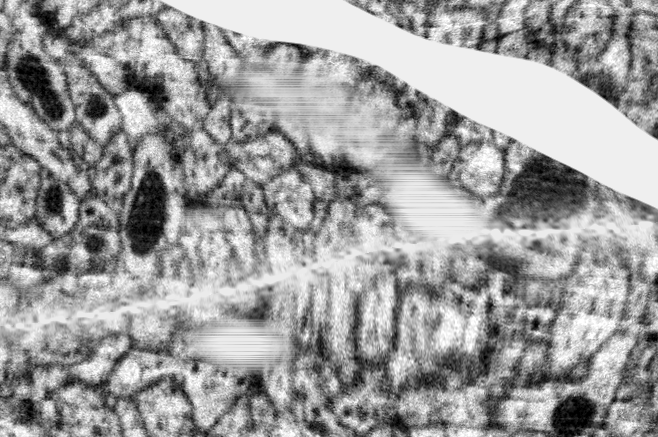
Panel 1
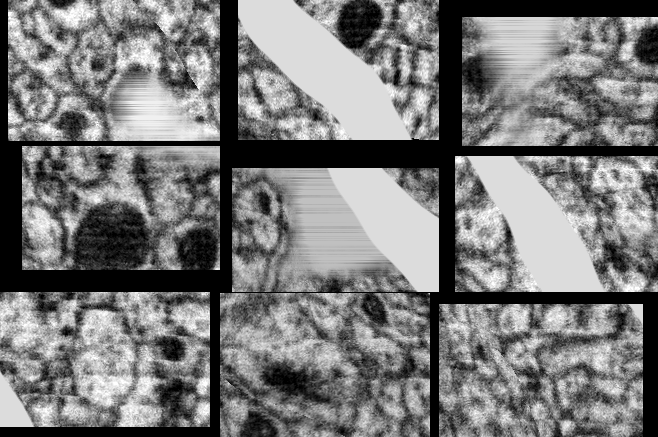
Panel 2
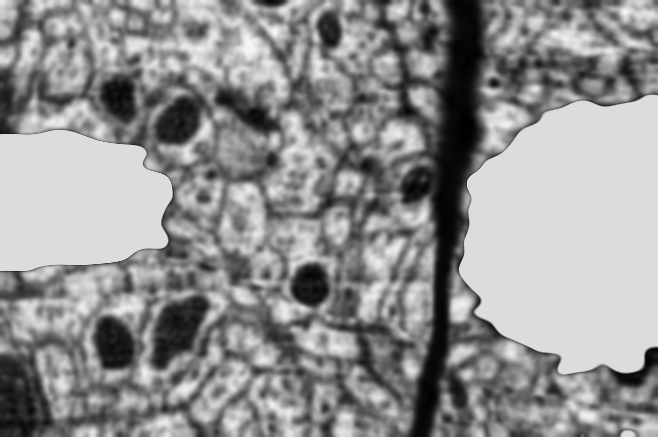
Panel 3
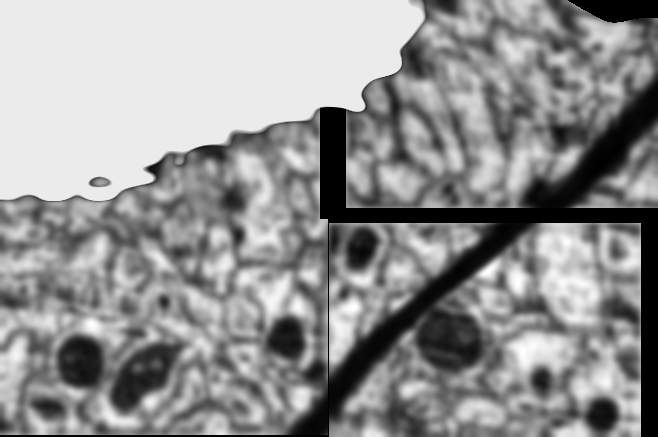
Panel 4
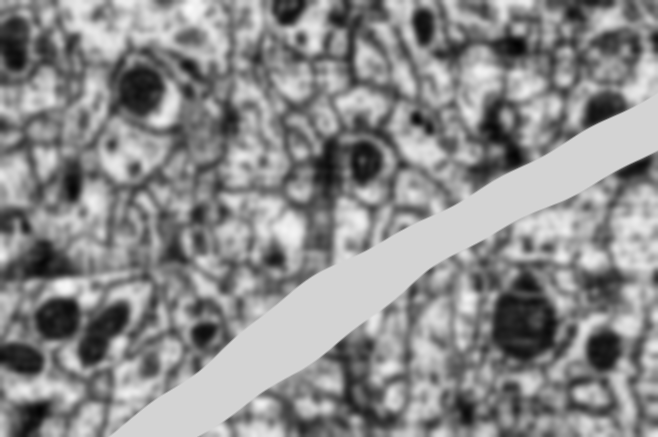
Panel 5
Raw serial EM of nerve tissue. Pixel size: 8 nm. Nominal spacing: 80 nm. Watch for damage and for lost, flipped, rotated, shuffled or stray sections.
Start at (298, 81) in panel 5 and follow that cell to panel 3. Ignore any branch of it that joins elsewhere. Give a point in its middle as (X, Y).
(326, 78)

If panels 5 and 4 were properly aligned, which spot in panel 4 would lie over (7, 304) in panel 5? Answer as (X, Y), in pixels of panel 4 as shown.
(30, 334)

